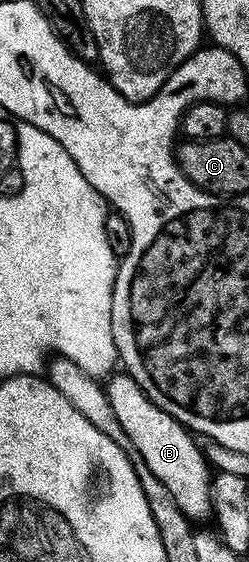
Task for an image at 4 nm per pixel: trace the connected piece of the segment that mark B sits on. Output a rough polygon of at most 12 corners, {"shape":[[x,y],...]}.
{"shape":[[129,374],[104,388],[127,437],[190,521],[209,519],[198,440]]}

